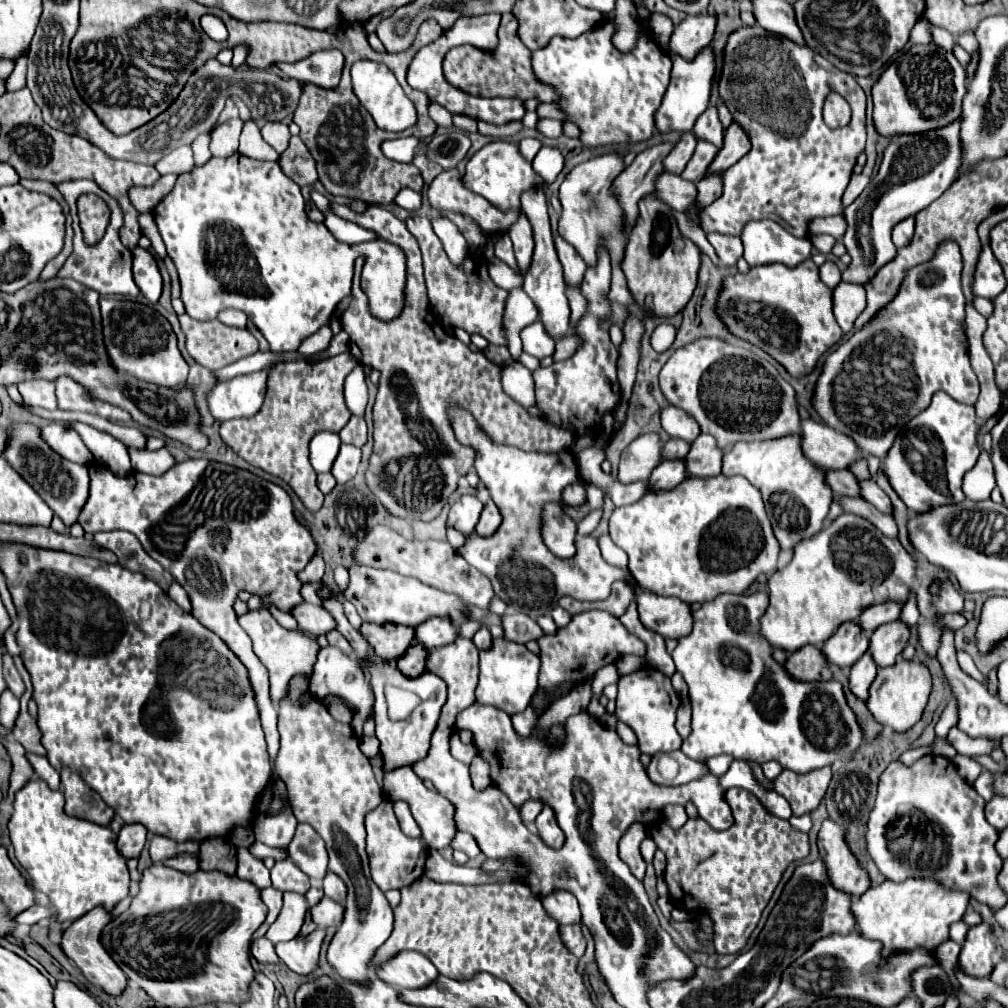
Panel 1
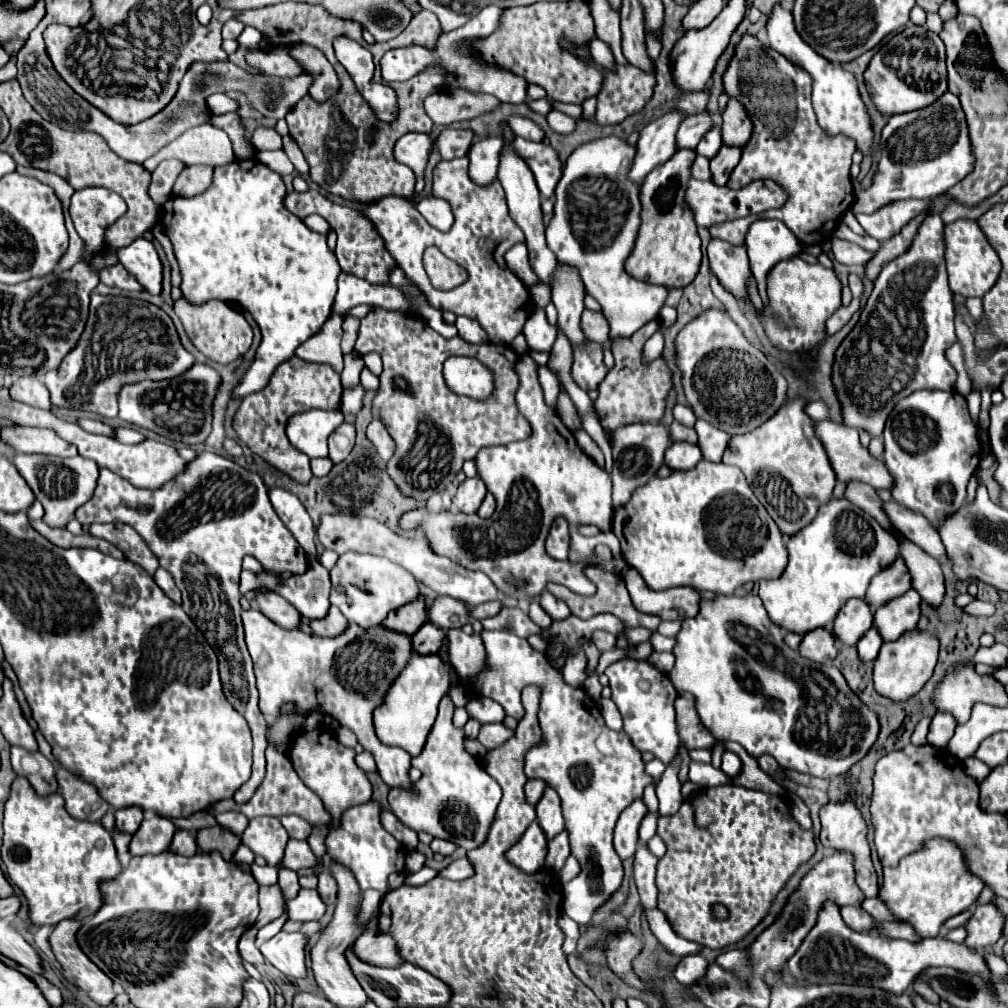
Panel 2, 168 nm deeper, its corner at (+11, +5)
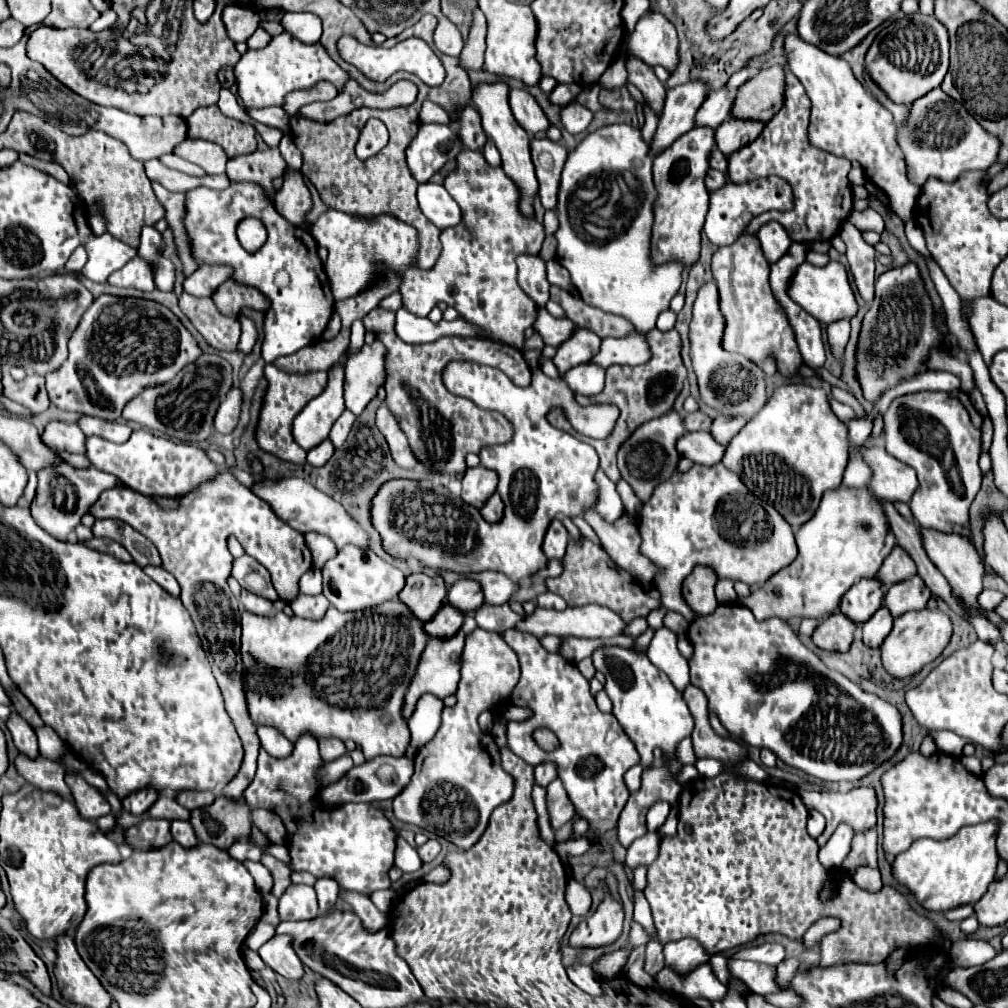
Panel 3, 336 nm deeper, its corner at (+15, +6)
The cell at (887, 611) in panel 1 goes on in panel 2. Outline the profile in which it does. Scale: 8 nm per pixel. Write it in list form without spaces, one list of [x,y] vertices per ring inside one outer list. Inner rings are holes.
[[[899,555],[897,561],[893,561],[889,567],[885,567],[885,571],[879,571],[871,579],[865,599],[869,601],[869,605],[873,609],[877,609],[877,607],[885,605],[889,599],[903,595],[907,589],[911,589],[909,587],[909,571],[905,571],[905,561]]]

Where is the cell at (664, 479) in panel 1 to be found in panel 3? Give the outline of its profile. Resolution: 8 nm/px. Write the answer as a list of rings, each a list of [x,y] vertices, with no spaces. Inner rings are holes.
[[[687,432],[677,440],[677,452],[703,466],[713,466],[715,462],[721,462],[725,446],[717,444],[709,432]]]

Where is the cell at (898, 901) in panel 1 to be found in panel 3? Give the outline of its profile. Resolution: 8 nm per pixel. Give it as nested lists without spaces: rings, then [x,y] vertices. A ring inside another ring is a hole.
[[[987,822],[965,826],[947,840],[915,840],[907,852],[895,856],[891,864],[893,878],[905,886],[929,912],[947,912],[963,904],[975,904],[993,882],[999,862],[995,850],[995,832],[997,822]]]

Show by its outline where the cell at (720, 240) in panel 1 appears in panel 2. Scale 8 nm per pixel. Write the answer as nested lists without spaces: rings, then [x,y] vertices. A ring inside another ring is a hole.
[[[711,239],[707,255],[711,271],[719,279],[719,283],[737,299],[749,299],[747,281],[753,277],[753,273],[749,271],[749,259],[745,247],[743,245],[737,247],[721,239]]]

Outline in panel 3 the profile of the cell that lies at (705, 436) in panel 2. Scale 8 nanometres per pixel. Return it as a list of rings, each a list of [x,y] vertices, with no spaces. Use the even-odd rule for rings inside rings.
[[[717,416],[711,422],[711,436],[715,438],[715,442],[719,444],[729,444],[731,438],[745,426],[745,422],[741,422],[741,418],[725,418],[725,416]]]

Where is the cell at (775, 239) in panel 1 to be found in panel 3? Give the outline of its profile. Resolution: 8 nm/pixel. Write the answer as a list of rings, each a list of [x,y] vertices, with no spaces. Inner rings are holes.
[[[767,222],[765,226],[761,226],[761,230],[757,232],[757,240],[769,264],[777,262],[793,242],[779,222]]]

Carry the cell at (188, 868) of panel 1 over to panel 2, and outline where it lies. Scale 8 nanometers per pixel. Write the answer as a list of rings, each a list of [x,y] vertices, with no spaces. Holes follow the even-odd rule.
[[[179,829],[177,835],[173,837],[173,843],[169,847],[171,851],[179,853],[179,855],[185,855],[185,857],[191,857],[197,853],[197,843],[195,843],[195,835],[191,831],[185,831],[185,829]]]

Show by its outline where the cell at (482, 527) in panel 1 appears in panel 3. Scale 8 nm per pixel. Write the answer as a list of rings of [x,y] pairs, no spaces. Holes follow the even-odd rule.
[[[495,492],[495,494],[485,502],[485,506],[483,506],[479,512],[481,512],[481,516],[483,516],[487,522],[497,522],[497,520],[501,518],[501,514],[503,514],[503,502],[501,502],[499,494]]]

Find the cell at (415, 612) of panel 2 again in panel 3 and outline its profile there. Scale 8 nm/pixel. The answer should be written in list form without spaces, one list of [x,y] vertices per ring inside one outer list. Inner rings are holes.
[[[415,572],[407,578],[399,598],[417,620],[429,622],[429,618],[433,618],[433,614],[441,608],[445,594],[447,588],[441,578],[429,578],[423,572]]]

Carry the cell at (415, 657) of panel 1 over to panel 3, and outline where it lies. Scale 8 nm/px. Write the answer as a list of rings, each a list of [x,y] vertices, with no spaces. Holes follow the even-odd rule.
[[[445,604],[427,624],[425,624],[425,632],[433,638],[451,638],[453,634],[459,632],[463,622],[463,614],[459,610],[455,610],[453,606]]]

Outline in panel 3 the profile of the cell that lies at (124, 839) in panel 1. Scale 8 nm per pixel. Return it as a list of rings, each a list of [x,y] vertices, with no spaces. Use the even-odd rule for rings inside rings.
[[[141,790],[137,794],[129,794],[127,798],[123,798],[121,804],[123,804],[125,812],[135,814],[135,816],[143,816],[153,806],[155,800],[157,800],[157,794],[153,794],[153,790]]]

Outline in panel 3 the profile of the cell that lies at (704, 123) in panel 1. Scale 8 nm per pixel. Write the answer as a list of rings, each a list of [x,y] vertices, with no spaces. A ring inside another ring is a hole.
[[[711,150],[709,166],[715,168],[715,170],[721,170],[721,172],[727,172],[727,160],[723,158],[723,154],[719,150]]]

